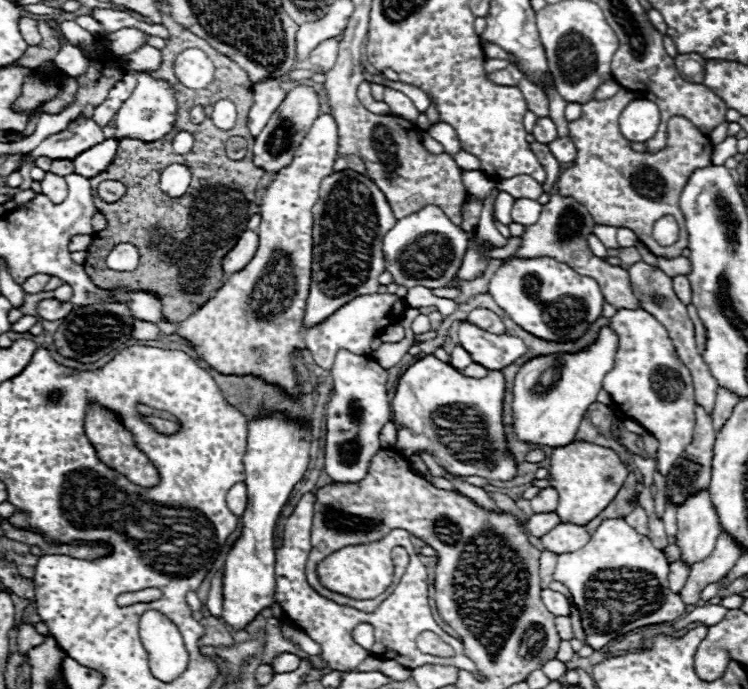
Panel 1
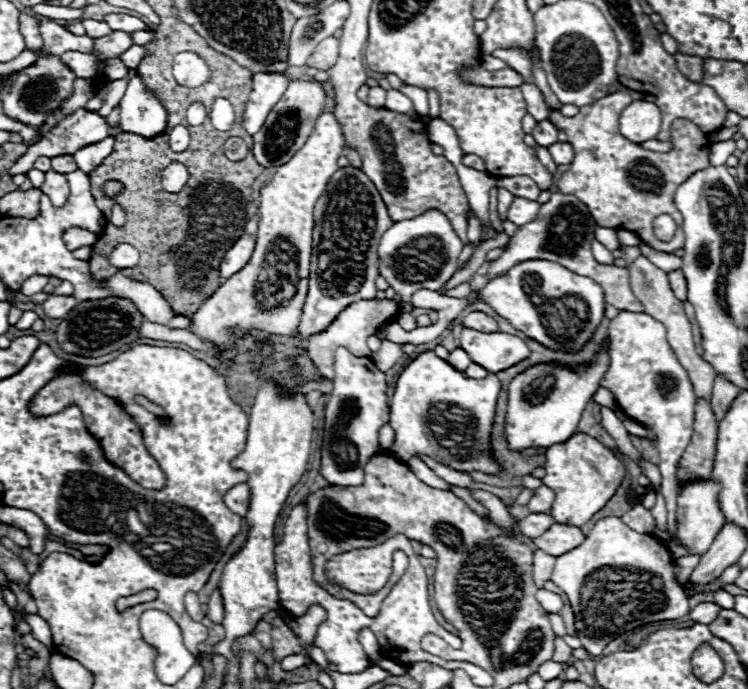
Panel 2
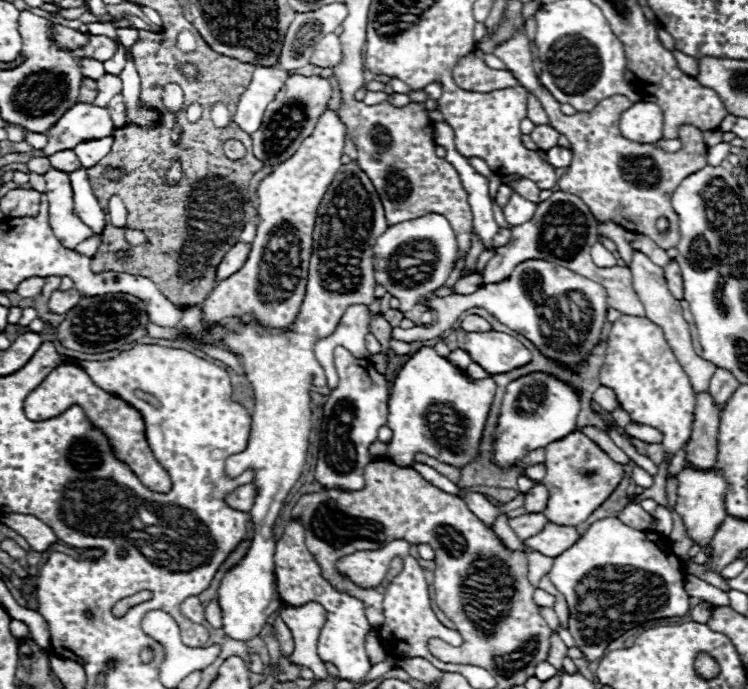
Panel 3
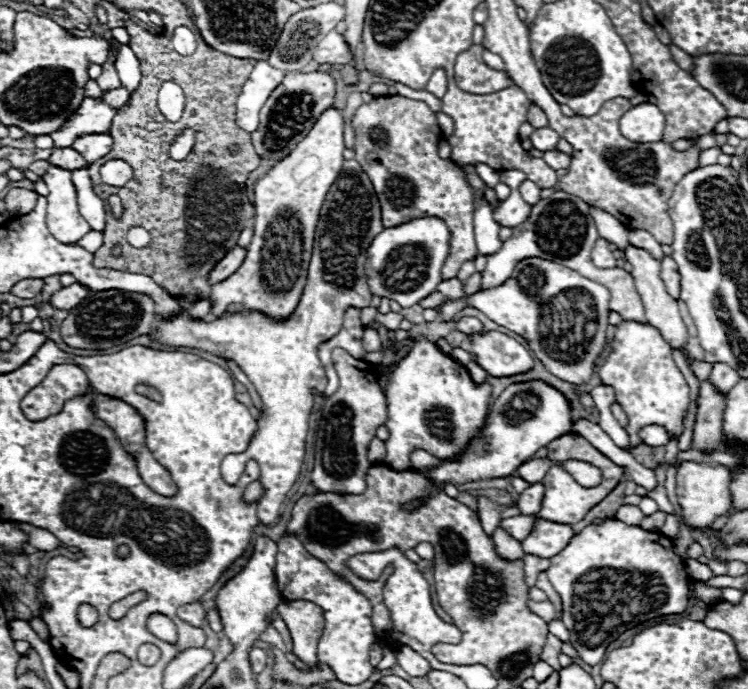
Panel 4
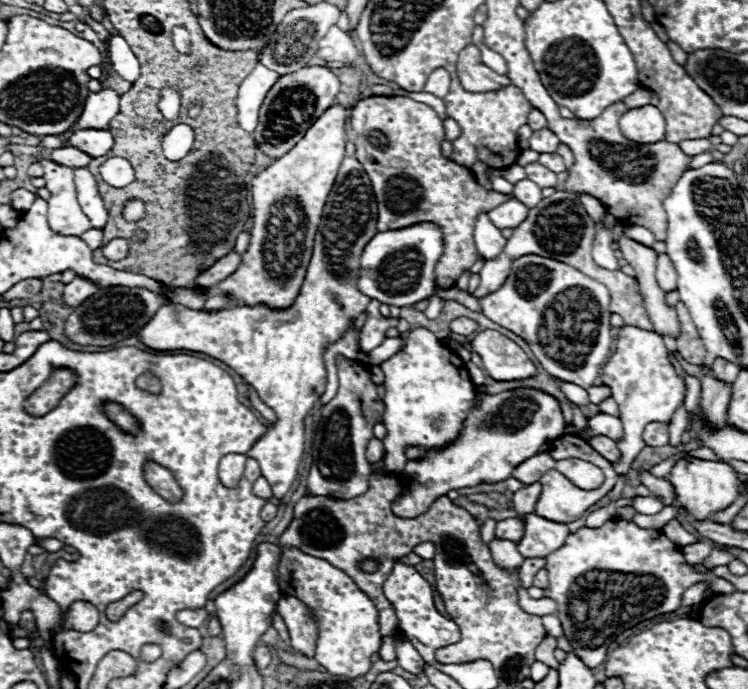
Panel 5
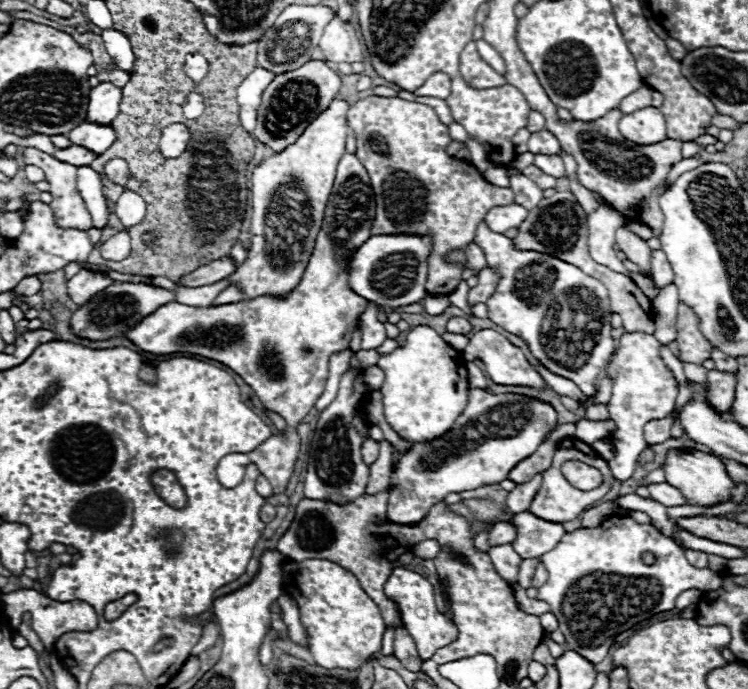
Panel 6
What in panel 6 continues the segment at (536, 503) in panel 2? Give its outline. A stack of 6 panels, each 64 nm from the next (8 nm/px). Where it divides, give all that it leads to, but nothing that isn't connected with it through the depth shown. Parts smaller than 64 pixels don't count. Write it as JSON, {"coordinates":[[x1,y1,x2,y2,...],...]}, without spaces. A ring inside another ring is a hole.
{"coordinates":[[542,474,534,476,532,480,528,480,524,484,516,484,516,488,508,492,506,508,510,512,526,512,528,506,530,506,530,502,532,502,532,498,536,496,540,484,542,484]]}

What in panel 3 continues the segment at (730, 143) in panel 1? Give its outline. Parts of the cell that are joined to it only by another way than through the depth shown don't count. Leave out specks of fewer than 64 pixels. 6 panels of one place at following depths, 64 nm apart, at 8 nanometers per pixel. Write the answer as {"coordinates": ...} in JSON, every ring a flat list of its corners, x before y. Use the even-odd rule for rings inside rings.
{"coordinates":[[720,142,720,144,716,144,716,146,712,146,712,148,708,148,708,156,706,156,706,162,708,164,712,164,712,166,718,166,730,152,730,144,726,144,726,142]]}

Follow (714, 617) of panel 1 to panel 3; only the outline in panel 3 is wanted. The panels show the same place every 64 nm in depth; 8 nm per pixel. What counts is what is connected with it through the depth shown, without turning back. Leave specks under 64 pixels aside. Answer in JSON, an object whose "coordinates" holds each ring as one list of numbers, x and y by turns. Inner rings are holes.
{"coordinates":[[700,602,698,606,694,606,692,610,690,610,690,618,694,620,694,622,708,622,710,620,710,614,712,614,712,604,708,604,708,602]]}

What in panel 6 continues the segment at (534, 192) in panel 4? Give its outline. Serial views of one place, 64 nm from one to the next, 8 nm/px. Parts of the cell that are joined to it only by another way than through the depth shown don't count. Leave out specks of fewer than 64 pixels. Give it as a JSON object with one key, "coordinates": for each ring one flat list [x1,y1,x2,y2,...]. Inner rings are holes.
{"coordinates":[[524,174,510,176,510,188,514,192,514,202,522,204,526,210,536,208,542,200,542,190,532,180,528,180]]}

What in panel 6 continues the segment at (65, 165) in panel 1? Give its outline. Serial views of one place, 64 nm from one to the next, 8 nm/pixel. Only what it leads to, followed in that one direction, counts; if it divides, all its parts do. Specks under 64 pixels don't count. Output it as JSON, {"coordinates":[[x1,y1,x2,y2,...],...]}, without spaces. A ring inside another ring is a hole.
{"coordinates":[[68,146,68,148,64,148,64,150,58,150,54,156,56,156,58,160,70,162,70,164,74,164,74,166,84,166,84,164,90,164,92,160,98,158,96,154,84,150,82,146]]}

